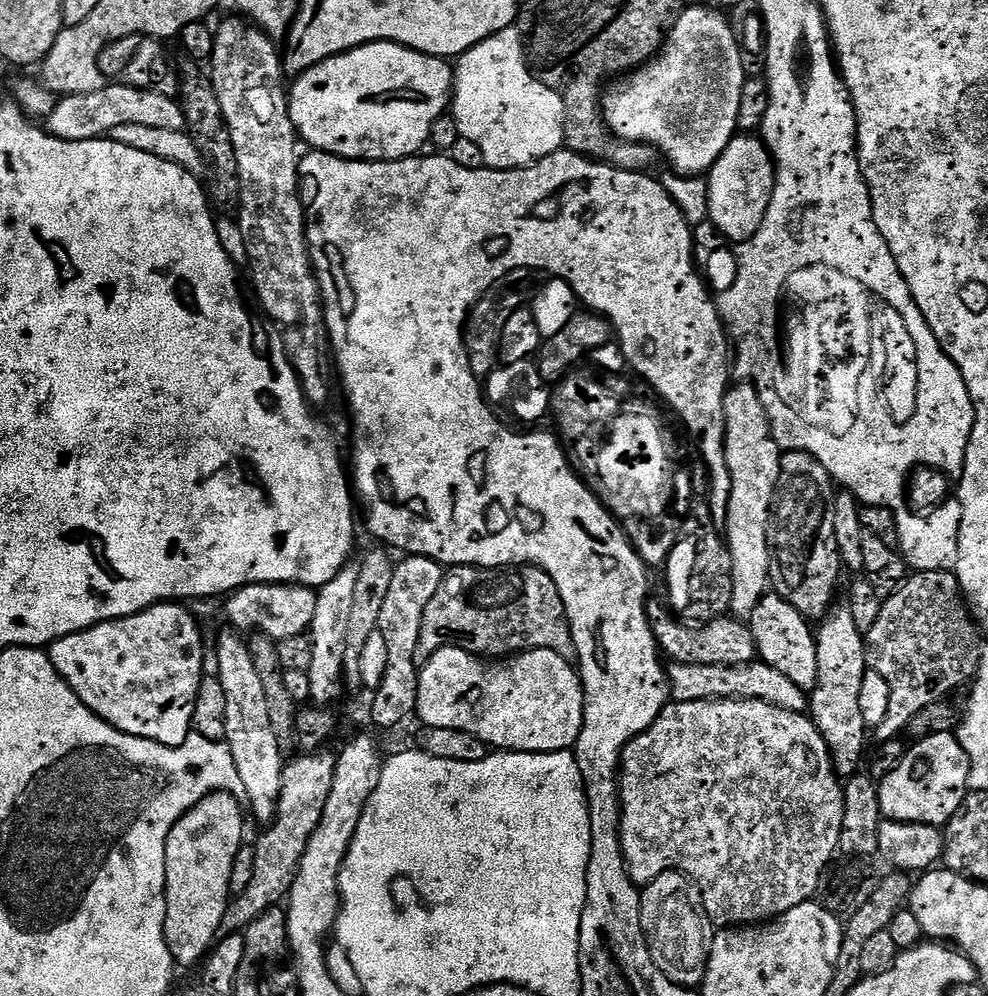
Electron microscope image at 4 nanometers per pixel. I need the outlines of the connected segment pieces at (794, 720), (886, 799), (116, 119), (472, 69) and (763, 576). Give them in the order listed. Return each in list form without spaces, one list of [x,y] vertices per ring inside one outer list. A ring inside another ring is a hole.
[[[699,700],[698,702],[670,702],[665,706],[658,718],[642,734],[638,734],[624,748],[620,756],[620,771],[618,773],[620,781],[620,841],[624,851],[624,861],[628,864],[628,873],[637,886],[649,884],[654,878],[658,878],[663,872],[678,871],[691,878],[698,885],[699,899],[702,901],[702,912],[709,921],[712,920],[717,925],[717,929],[723,930],[729,926],[743,926],[746,924],[758,924],[767,922],[777,916],[786,914],[794,910],[794,906],[802,906],[805,902],[811,901],[812,896],[820,888],[820,875],[824,872],[824,867],[832,860],[832,855],[837,855],[840,846],[840,835],[842,834],[842,818],[844,817],[844,790],[842,787],[841,777],[836,775],[832,765],[832,751],[826,746],[822,734],[817,730],[816,723],[812,720],[811,715],[803,712],[791,712],[782,710],[770,702],[761,700]]]
[[[951,732],[925,736],[913,744],[896,769],[879,781],[881,813],[890,820],[943,826],[968,797],[972,763],[962,750],[959,735]]]
[[[123,82],[109,83],[90,94],[60,96],[53,103],[52,112],[46,118],[47,131],[59,140],[82,142],[107,137],[114,126],[158,126],[158,130],[185,131],[184,110],[179,99],[151,92],[149,88],[135,88]]]
[[[515,27],[495,32],[454,64],[454,91],[450,115],[456,119],[460,137],[468,138],[482,150],[485,165],[490,168],[529,168],[542,158],[564,148],[564,103],[555,90],[533,73],[526,59],[526,44]]]
[[[751,382],[733,383],[724,396],[724,453],[732,483],[726,539],[734,562],[731,615],[736,618],[751,617],[770,588],[768,519],[772,513],[772,495],[780,473],[782,449],[774,442],[766,410],[766,402]]]

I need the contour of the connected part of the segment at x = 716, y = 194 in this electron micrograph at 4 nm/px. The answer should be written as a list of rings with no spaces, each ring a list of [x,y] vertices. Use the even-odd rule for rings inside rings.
[[[752,134],[733,136],[730,146],[707,173],[708,217],[725,241],[743,242],[754,238],[766,218],[772,191],[776,185],[776,166],[765,141]]]

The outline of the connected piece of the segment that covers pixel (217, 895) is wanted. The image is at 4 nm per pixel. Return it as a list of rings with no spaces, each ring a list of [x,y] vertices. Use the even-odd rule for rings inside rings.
[[[211,792],[202,802],[177,822],[170,830],[170,838],[166,846],[166,922],[164,933],[170,946],[172,959],[177,965],[192,968],[201,963],[212,951],[224,927],[224,915],[228,909],[230,886],[230,870],[234,866],[234,858],[244,840],[244,812],[240,809],[237,797],[230,792]]]

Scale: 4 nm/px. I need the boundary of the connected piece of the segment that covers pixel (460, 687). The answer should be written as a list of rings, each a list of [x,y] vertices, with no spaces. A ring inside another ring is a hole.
[[[449,646],[438,650],[420,668],[415,715],[420,716],[421,721],[419,723],[425,728],[442,726],[445,730],[462,730],[466,734],[474,734],[474,738],[478,738],[492,750],[503,750],[505,752],[567,752],[575,745],[578,734],[584,725],[584,688],[580,685],[580,673],[574,667],[573,661],[554,654],[554,650],[549,648],[535,648],[529,652],[517,652],[515,656],[507,658],[481,658],[473,656],[464,648]]]

